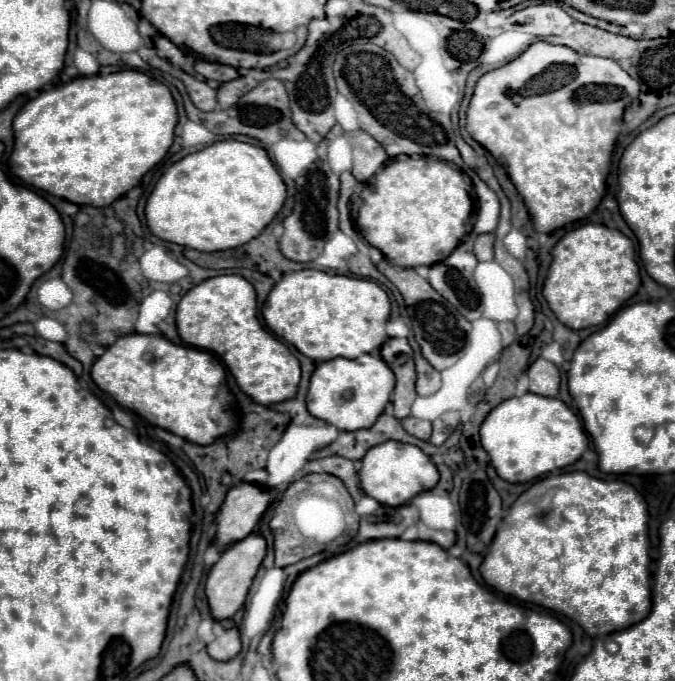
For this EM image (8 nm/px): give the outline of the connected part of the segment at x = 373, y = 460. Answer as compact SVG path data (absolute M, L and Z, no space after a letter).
M385 441L381 445L375 445L361 459L361 463L363 467L359 471L359 479L363 491L381 505L389 505L389 507L399 507L409 503L417 493L431 491L439 481L439 471L435 463L415 445L407 445L399 441Z

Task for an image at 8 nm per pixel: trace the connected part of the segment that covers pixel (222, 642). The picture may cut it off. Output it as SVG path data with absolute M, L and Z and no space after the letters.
M233 619L225 621L215 621L213 623L213 633L215 639L207 643L207 653L217 659L217 661L229 661L241 651L241 641L239 641L239 629L235 627Z

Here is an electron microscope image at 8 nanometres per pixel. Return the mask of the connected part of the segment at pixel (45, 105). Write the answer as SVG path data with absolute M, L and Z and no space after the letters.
M125 69L125 71L117 71L117 73L109 73L109 75L93 75L93 77L77 77L65 85L53 87L49 91L41 91L35 99L31 99L15 117L13 121L13 131L15 131L15 147L13 153L9 157L9 169L13 175L17 175L19 179L23 179L27 185L47 191L55 197L67 199L75 205L91 205L91 207L109 207L115 199L123 197L125 193L129 193L133 187L139 185L141 177L151 171L169 151L171 143L173 143L173 131L177 125L177 107L173 101L173 95L169 91L167 85L163 85L161 81L151 79L149 75L141 73L141 71L133 71L133 69Z

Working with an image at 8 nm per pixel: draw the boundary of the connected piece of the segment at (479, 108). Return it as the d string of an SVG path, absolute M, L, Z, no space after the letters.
M537 41L529 49L525 49L519 57L515 57L513 61L509 61L507 65L503 65L503 67L499 67L495 71L485 73L477 81L473 99L471 99L469 109L467 109L467 131L495 159L499 159L499 161L505 163L505 169L507 169L513 185L517 187L519 195L523 197L523 201L525 201L525 205L529 209L529 215L531 215L531 221L535 225L535 231L539 231L539 233L553 233L553 231L557 231L557 229L561 229L561 227L565 227L569 223L585 219L601 203L607 189L606 177L607 173L609 173L612 153L619 136L619 129L621 129L623 111L637 97L639 97L639 85L637 85L637 81L631 79L615 61L603 59L603 57L593 57L593 55L581 55L581 53L569 49L569 47L563 47L563 45L551 45L551 43L545 43L545 41Z

